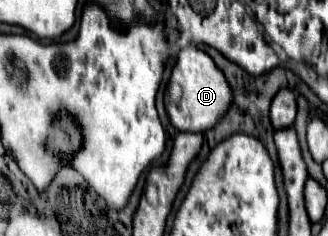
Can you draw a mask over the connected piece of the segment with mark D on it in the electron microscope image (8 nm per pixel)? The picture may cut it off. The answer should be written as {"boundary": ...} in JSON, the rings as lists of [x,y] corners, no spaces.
{"boundary":[[[187,46],[179,52],[179,58],[171,72],[171,80],[183,88],[183,94],[177,102],[171,102],[171,100],[165,102],[171,124],[179,132],[207,132],[207,130],[211,130],[215,124],[221,122],[221,118],[227,114],[227,110],[233,104],[233,88],[227,82],[225,74],[217,68],[217,64],[213,62],[213,58],[207,52],[203,52],[195,46]]]}

